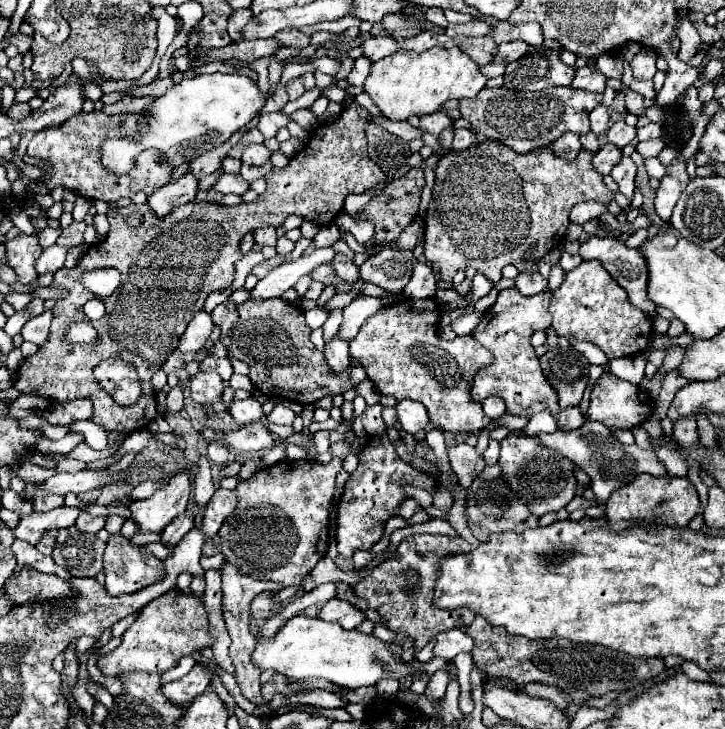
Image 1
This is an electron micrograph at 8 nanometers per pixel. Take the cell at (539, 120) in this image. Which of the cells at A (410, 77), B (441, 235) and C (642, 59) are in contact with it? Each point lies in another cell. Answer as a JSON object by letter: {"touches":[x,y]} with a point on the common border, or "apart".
{"A":{"touches":[473,96]},"B":{"touches":[514,150]},"C":"apart"}

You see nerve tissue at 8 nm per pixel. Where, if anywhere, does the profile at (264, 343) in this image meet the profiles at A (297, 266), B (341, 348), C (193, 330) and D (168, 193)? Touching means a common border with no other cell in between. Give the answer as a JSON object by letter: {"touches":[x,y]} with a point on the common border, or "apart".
{"A":{"touches":[265,298]},"B":{"touches":[330,367]},"C":{"touches":[212,321]},"D":"apart"}

